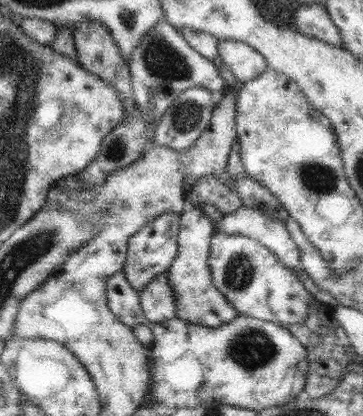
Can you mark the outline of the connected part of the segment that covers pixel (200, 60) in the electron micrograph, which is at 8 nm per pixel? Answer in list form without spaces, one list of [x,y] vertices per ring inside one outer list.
[[[165,19],[156,23],[139,40],[139,45],[131,57],[131,61],[127,64],[132,81],[132,93],[134,93],[133,101],[146,116],[154,118],[152,126],[157,125],[162,114],[182,91],[190,88],[204,88],[222,95],[230,87],[222,78],[218,67],[192,49],[178,28]]]

